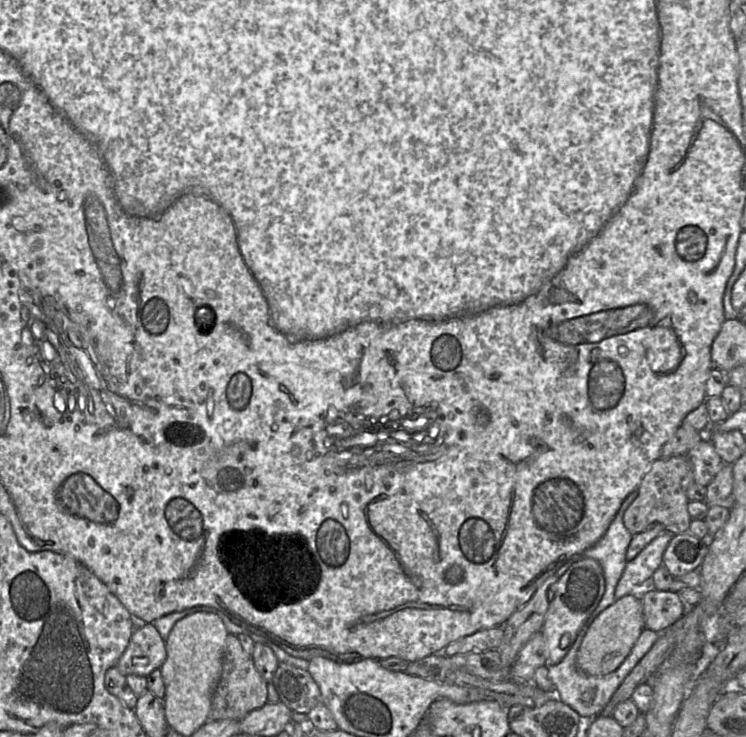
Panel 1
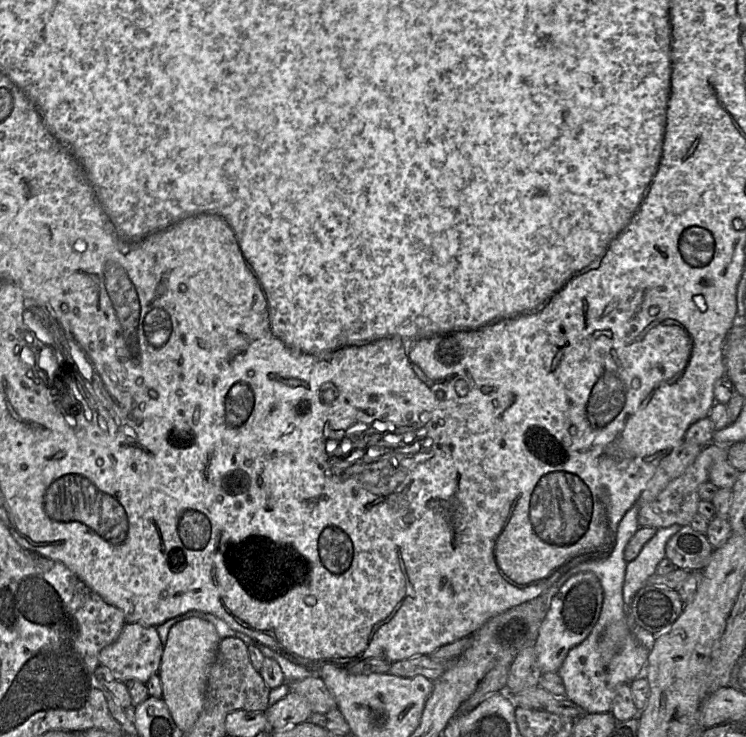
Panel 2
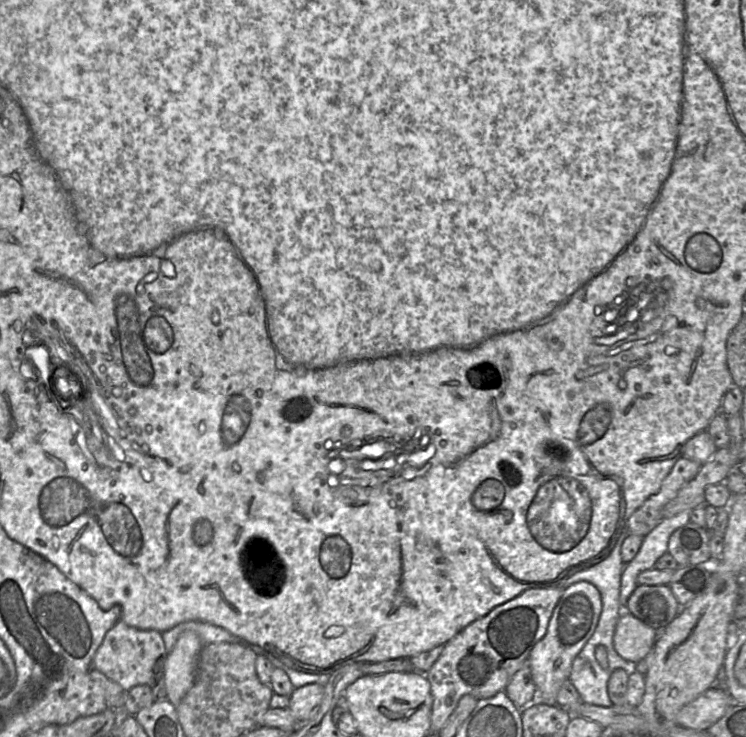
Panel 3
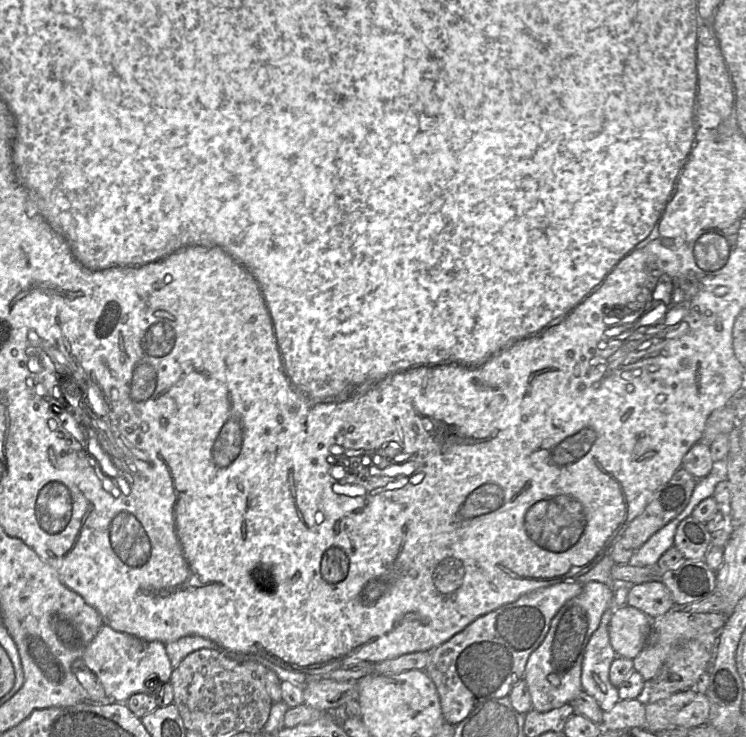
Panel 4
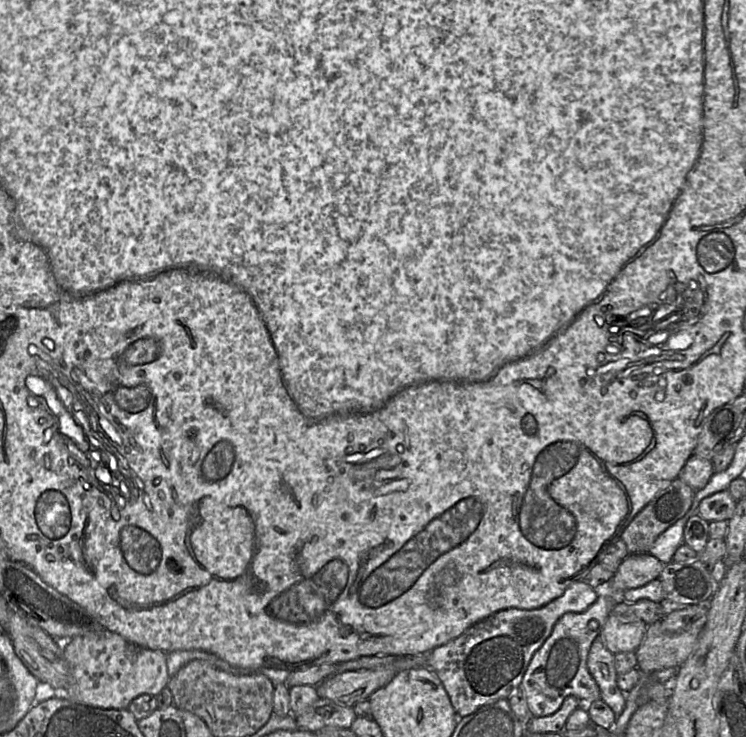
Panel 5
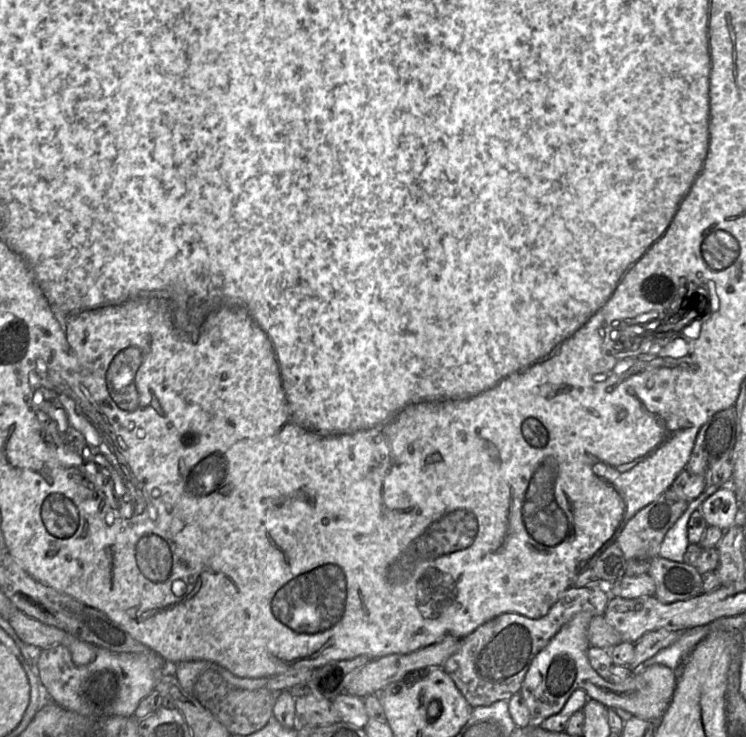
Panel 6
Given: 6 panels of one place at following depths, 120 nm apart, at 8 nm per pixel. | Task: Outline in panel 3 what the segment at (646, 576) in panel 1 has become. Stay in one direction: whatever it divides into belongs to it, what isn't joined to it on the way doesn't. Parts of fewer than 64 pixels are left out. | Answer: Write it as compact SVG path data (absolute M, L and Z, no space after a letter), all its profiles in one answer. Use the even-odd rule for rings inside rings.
M686 510L670 518L663 518L644 537L638 553L629 563L625 564L622 572L619 596L622 608L625 609L630 595L638 586L638 575L642 571L653 568L657 559L668 551L671 534L690 521L690 512L691 510Z

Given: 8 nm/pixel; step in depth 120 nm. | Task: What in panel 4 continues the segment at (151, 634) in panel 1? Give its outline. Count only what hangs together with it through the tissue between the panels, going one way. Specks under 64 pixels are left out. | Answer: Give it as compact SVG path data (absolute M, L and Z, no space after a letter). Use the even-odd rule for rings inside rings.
M104 624L87 646L81 658L97 676L109 701L126 703L135 693L156 697L162 685L170 681L173 667L161 641L147 641Z

